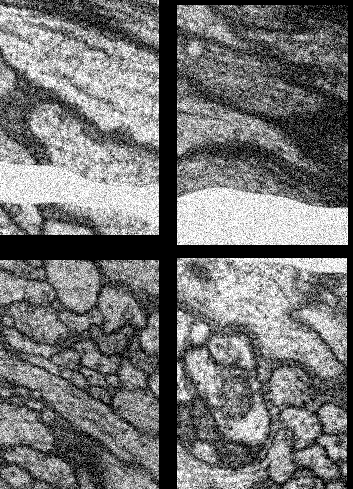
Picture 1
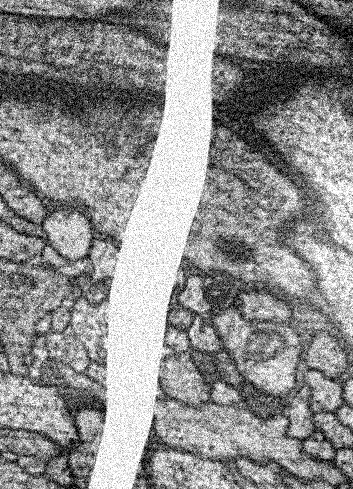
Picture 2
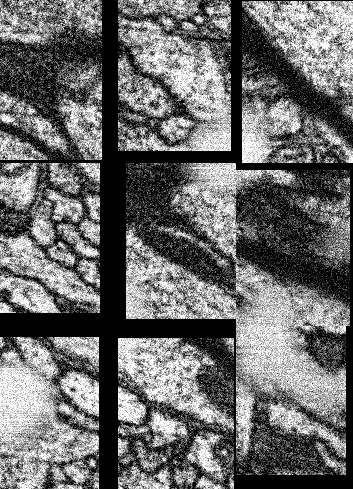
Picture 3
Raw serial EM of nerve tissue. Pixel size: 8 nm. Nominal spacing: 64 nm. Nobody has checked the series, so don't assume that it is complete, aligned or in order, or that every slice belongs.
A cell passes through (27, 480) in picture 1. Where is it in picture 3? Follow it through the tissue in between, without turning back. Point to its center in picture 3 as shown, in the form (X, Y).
(177, 129)

